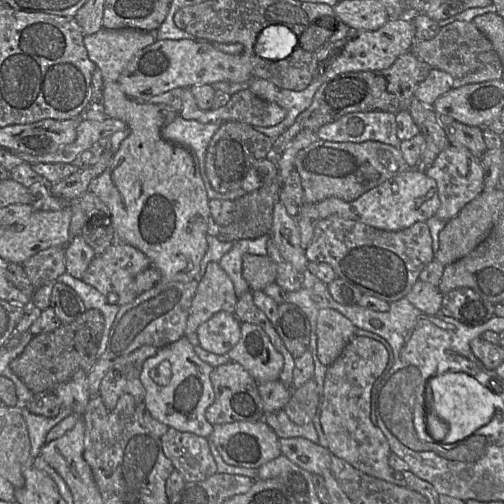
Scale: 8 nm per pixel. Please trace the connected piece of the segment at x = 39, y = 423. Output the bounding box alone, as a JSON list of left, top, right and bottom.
[21,406,71,458]

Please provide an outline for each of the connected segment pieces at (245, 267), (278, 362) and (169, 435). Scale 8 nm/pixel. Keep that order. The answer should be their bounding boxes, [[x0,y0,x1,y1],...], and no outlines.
[[242,254,277,291],[227,322,284,383],[160,427,217,483]]

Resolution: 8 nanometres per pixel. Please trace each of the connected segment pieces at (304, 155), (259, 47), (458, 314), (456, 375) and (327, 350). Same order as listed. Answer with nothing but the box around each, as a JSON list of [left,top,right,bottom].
[[294,139,409,204],[254,25,297,60],[441,288,495,326],[426,372,502,444],[317,310,356,365]]

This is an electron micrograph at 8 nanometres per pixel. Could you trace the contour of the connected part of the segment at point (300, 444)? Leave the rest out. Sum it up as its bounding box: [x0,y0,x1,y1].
[279,438,332,474]

